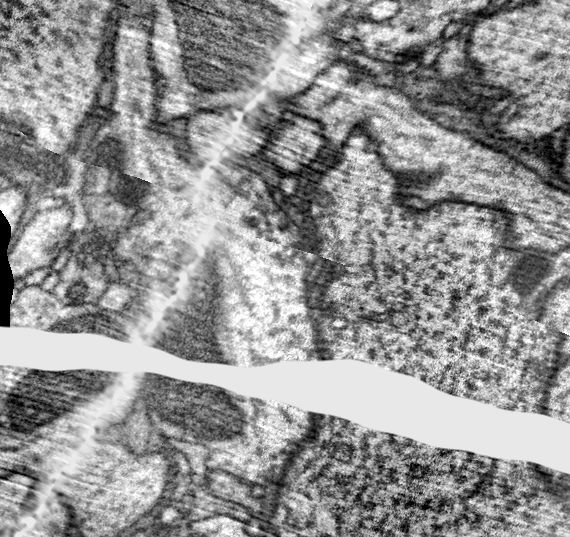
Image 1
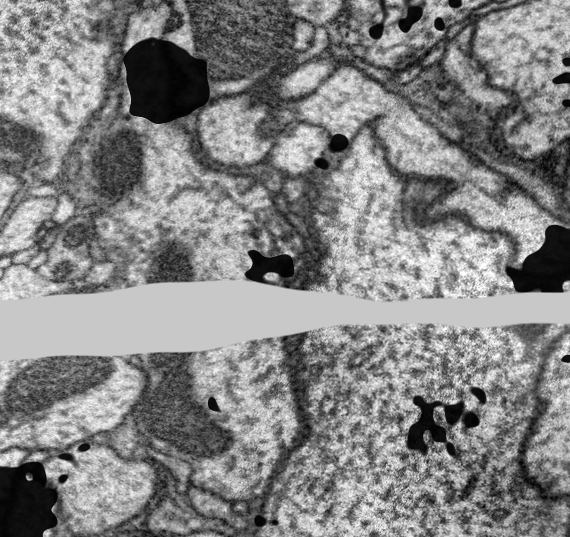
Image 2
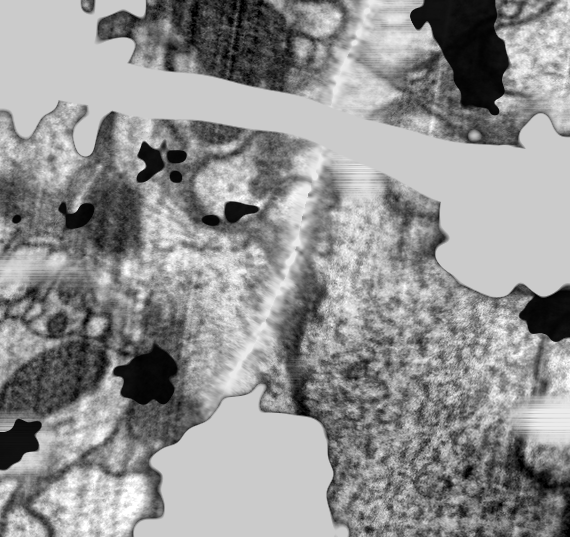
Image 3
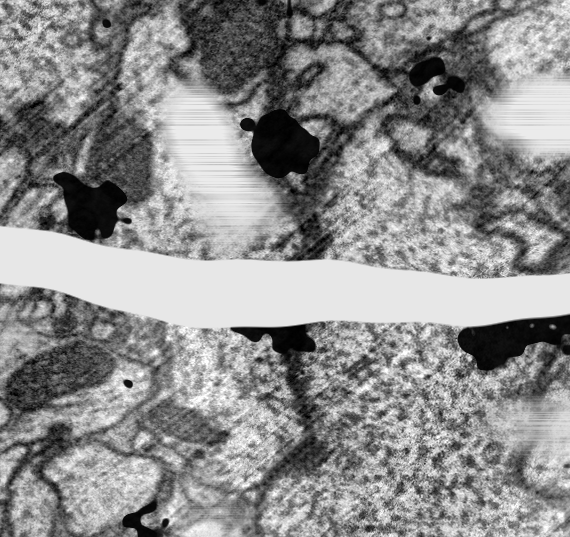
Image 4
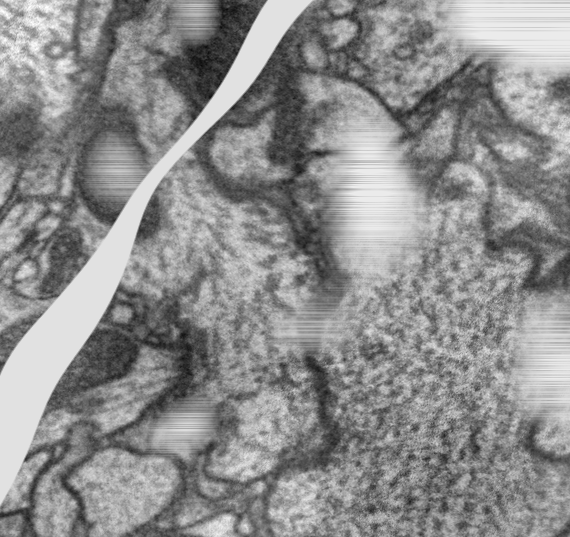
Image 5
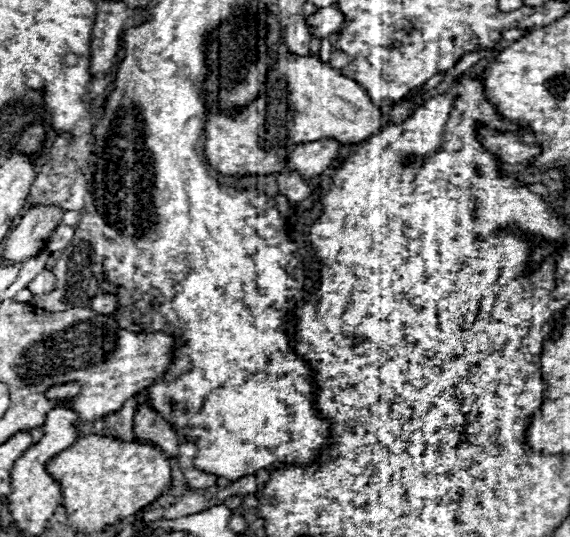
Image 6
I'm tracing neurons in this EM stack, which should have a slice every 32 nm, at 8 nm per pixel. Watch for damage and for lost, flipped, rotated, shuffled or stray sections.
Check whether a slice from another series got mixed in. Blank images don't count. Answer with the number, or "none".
none

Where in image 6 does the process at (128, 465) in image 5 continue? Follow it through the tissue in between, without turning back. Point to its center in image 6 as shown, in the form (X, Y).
(103, 480)

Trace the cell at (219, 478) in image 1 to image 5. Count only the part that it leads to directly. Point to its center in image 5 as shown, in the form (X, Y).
(215, 490)

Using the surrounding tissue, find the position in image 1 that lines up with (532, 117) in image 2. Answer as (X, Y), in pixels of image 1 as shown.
(531, 107)

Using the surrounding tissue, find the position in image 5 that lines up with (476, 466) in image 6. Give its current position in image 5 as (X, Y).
(482, 470)

